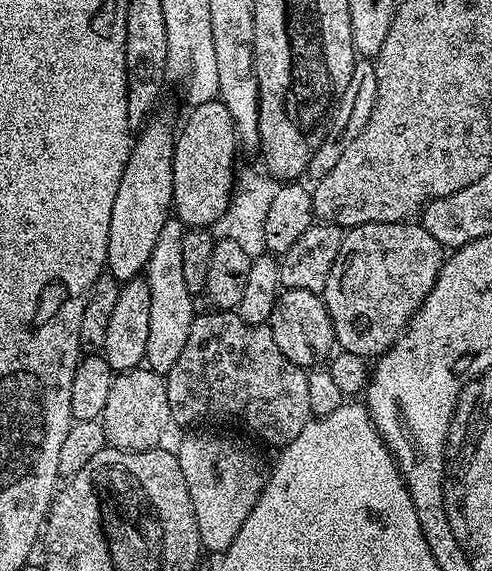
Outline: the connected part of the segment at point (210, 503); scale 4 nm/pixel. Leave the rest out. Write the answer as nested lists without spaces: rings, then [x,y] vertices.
[[[187,432],[183,439],[179,442],[177,453],[179,463],[181,464],[181,474],[185,476],[185,488],[189,488],[189,500],[193,500],[193,516],[197,516],[197,532],[201,536],[201,544],[203,550],[219,550],[218,552],[226,552],[233,544],[233,540],[237,540],[237,532],[241,532],[241,524],[245,524],[245,520],[249,520],[249,512],[253,512],[253,504],[257,504],[257,500],[261,496],[261,492],[267,483],[267,475],[269,473],[268,463],[263,463],[253,451],[247,446],[242,446],[239,442],[234,442],[231,438],[222,438],[219,434],[193,434],[197,432]]]

